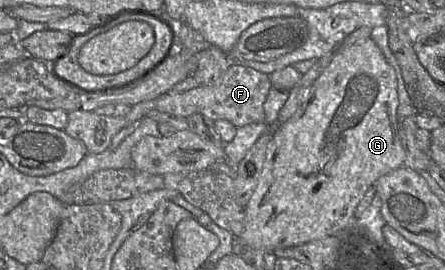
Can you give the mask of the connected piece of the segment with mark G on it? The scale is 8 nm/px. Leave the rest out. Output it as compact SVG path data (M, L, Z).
M371 37L360 39L356 43L345 48L339 48L330 64L312 85L306 101L289 120L275 129L274 136L267 146L266 158L258 184L245 206L244 230L240 237L237 238L240 238L256 249L263 250L264 252L274 252L279 248L293 247L312 240L345 233L348 228L352 226L355 209L367 190L374 185L379 177L403 166L404 164L405 152L398 132L398 105L399 99L395 70L386 61L381 49Z

